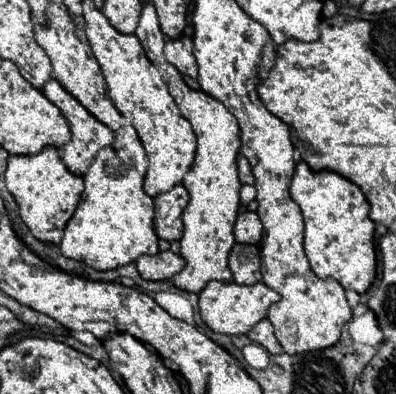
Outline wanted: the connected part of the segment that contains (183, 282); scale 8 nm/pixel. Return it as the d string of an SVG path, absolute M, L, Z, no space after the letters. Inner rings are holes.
M163 58L155 62L157 68L167 78L169 94L177 102L179 112L189 118L193 132L197 136L197 152L193 168L183 176L183 186L189 192L189 204L183 218L183 238L181 238L181 256L185 258L185 268L173 276L173 284L179 290L201 292L209 280L231 282L233 272L227 264L231 246L235 244L233 224L239 212L239 176L237 176L237 154L241 148L239 126L235 116L215 98L201 90L189 88L177 68L167 64Z

